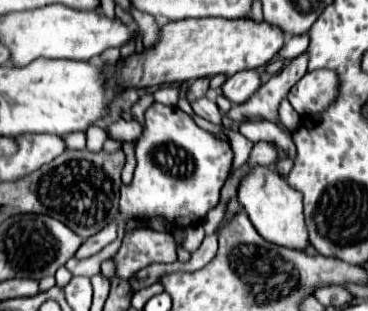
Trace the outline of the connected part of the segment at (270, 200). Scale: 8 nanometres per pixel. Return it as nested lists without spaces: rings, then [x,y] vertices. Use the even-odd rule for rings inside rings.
[[[274,166],[250,168],[240,180],[236,198],[244,206],[258,234],[264,236],[268,242],[274,242],[286,248],[296,248],[296,250],[306,248],[308,232],[304,224],[304,214],[302,214],[302,194],[298,190],[292,190],[292,186],[288,186],[288,182],[276,172]]]

